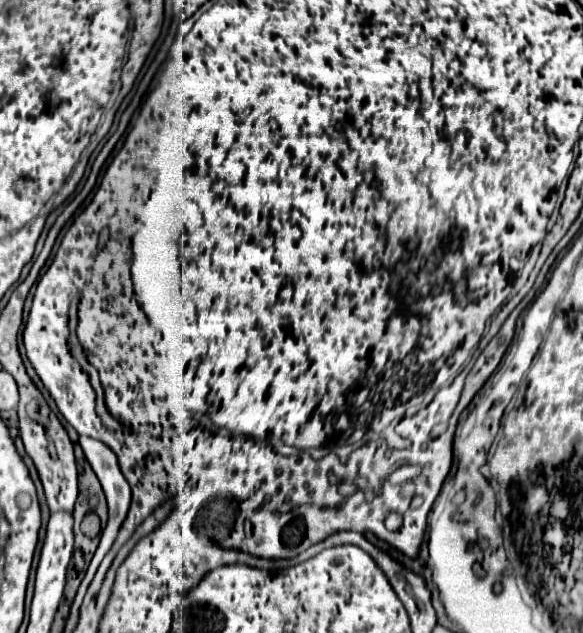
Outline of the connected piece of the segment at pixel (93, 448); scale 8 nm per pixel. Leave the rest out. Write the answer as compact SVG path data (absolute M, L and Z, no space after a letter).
M80 437L80 447L84 449L88 463L92 465L96 477L102 483L108 501L108 511L116 511L116 497L130 495L130 485L118 467L116 455L110 451L110 447L92 437Z

